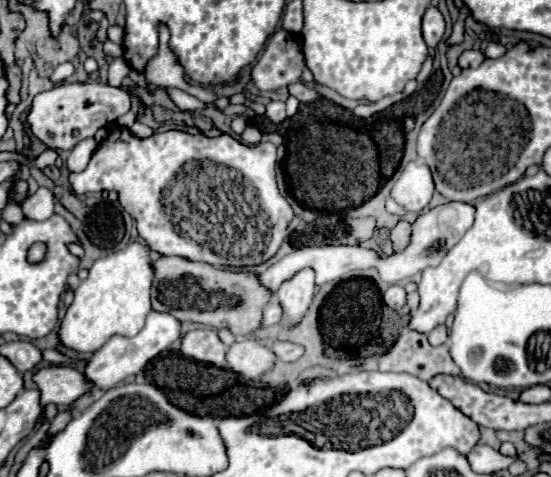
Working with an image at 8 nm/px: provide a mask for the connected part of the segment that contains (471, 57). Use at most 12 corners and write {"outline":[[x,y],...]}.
{"outline":[[464,50],[458,58],[460,68],[478,68],[484,54]]}

